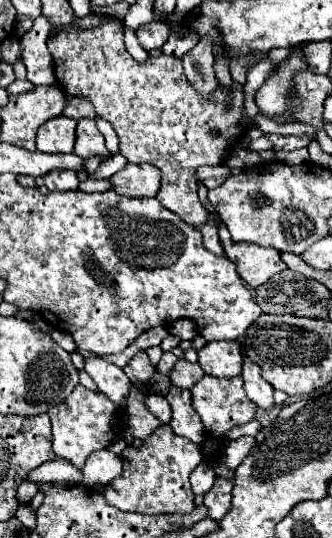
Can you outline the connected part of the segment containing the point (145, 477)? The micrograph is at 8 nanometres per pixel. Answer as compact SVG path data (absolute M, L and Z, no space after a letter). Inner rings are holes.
M169 424L159 426L141 448L127 446L121 460L123 476L103 488L103 496L111 506L141 514L189 514L193 510L195 494L191 492L189 474L203 462L203 456L197 444L177 436Z

